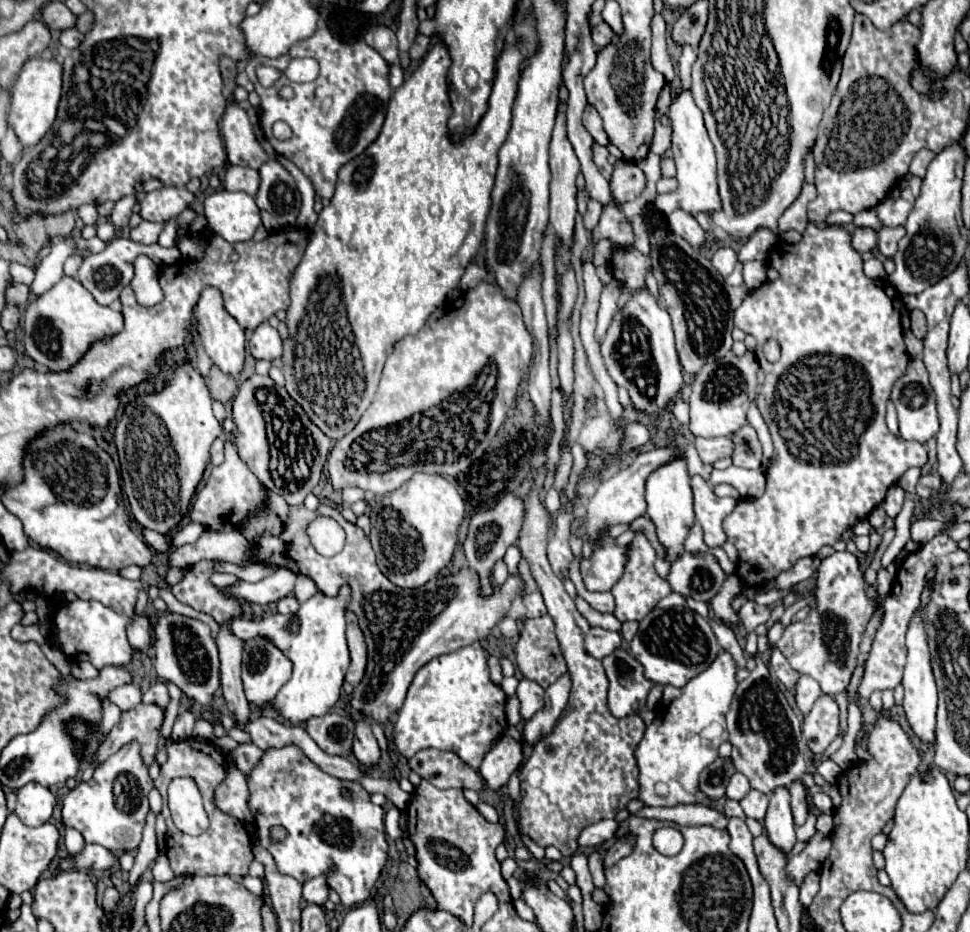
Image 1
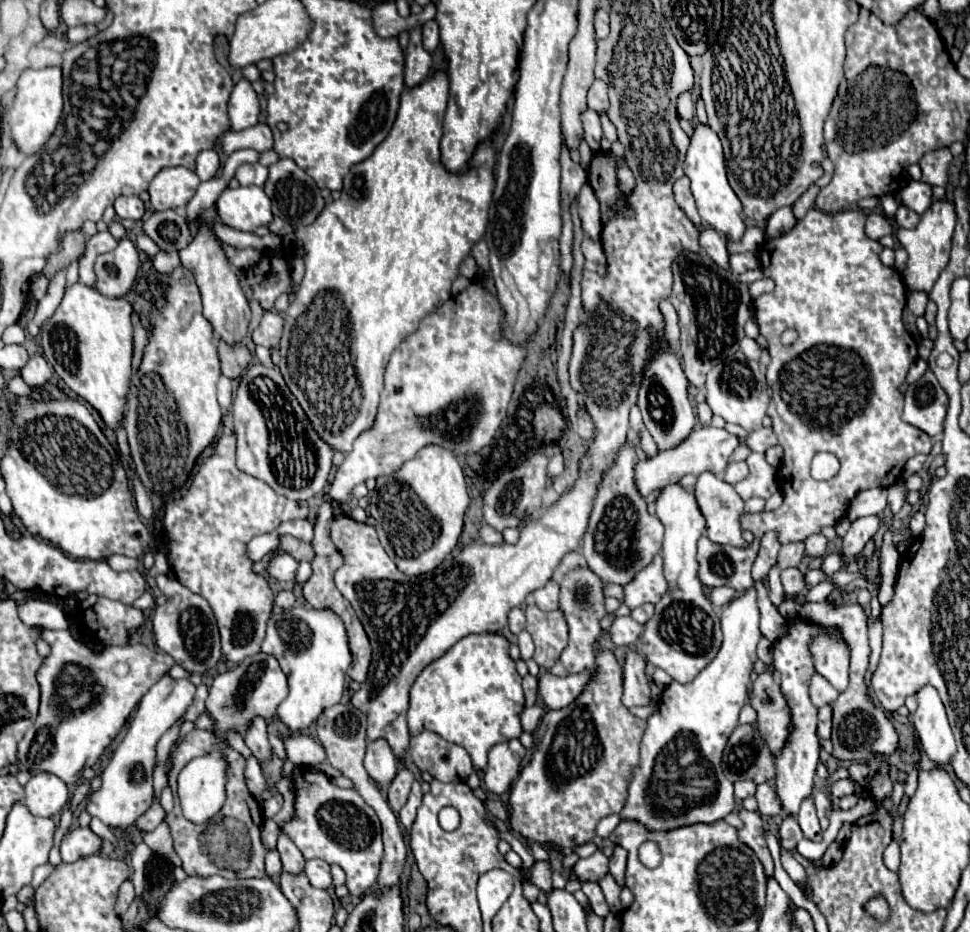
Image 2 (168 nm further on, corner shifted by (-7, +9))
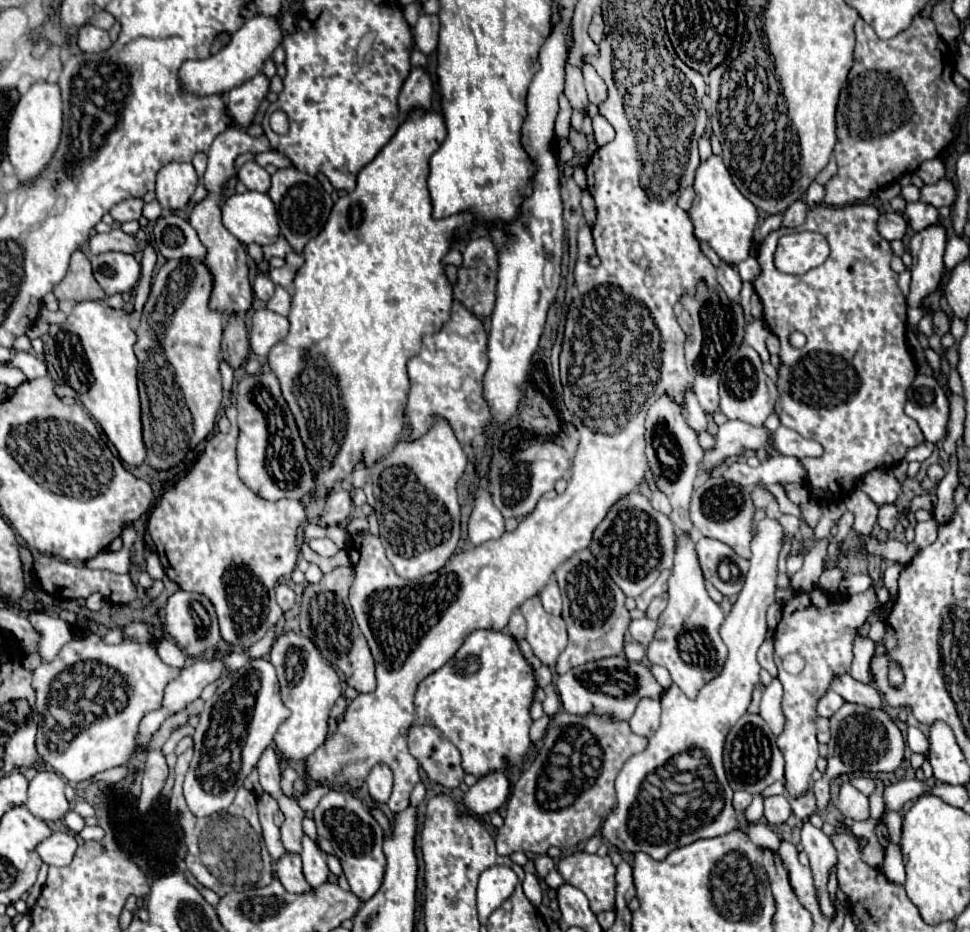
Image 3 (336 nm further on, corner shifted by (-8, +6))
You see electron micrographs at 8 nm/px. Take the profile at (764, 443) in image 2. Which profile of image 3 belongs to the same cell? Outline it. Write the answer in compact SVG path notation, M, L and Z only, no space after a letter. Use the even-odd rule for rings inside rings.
M781 426L773 434L773 446L785 456L797 456L797 458L807 458L807 456L821 456L823 446L819 442L807 440L801 434L797 434L791 428Z

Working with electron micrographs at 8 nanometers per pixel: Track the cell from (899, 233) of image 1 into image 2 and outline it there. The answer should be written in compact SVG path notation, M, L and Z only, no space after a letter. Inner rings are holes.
M900 205L898 211L896 211L896 223L898 223L900 227L904 227L904 229L914 229L914 227L918 225L918 219L920 219L920 217L918 217L914 211L906 209L904 205Z

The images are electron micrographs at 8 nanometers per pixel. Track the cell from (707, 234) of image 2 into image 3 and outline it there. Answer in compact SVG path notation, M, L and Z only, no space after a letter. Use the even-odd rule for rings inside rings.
M721 264L717 268L717 280L723 288L723 292L727 294L727 298L731 302L739 302L739 294L741 294L741 278L737 274L735 268L731 268L729 264Z

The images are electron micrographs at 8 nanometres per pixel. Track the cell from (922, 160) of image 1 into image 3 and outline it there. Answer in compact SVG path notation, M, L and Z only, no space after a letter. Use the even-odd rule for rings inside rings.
M933 158L929 162L923 162L919 168L917 168L917 176L925 182L925 184L935 184L939 182L943 176L945 176L945 166L939 158Z

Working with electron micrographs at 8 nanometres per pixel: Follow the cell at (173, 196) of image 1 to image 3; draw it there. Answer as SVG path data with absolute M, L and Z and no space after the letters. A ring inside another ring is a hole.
M171 162L157 172L157 200L165 210L179 210L189 204L197 188L197 174L193 164Z

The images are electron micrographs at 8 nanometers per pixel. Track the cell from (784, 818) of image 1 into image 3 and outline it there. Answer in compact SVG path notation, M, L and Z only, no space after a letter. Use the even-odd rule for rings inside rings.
M871 586L867 592L853 594L847 598L835 598L821 588L811 592L795 592L793 598L783 604L783 618L775 630L775 664L779 668L777 678L783 684L783 714L785 730L777 738L777 746L785 758L785 786L791 796L799 796L811 788L811 774L819 758L819 744L815 738L815 706L829 690L831 680L837 674L847 674L853 662L853 640L859 636L859 628L867 622L871 614L887 612L877 600L877 590ZM787 654L799 654L805 660L805 668L799 674L789 674L783 670L781 662Z

